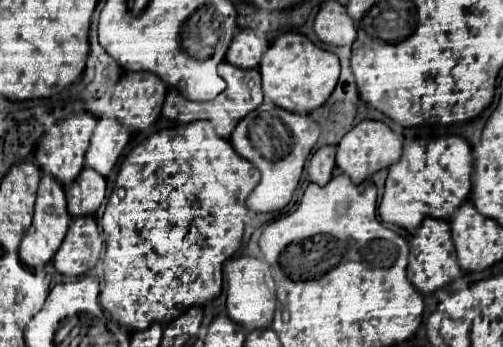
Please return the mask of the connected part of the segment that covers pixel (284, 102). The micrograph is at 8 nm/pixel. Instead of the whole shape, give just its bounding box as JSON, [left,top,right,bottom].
[259,33,340,115]

